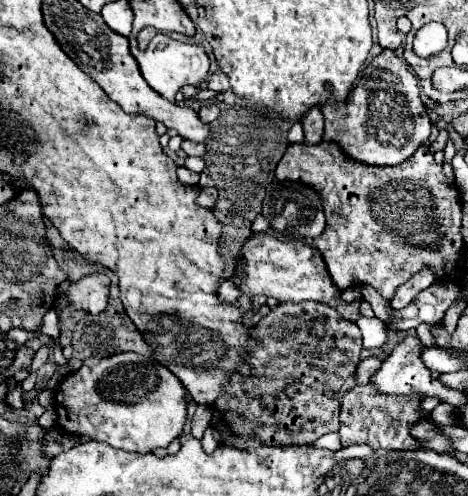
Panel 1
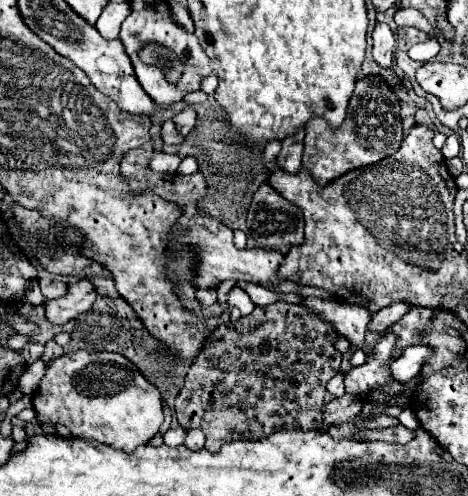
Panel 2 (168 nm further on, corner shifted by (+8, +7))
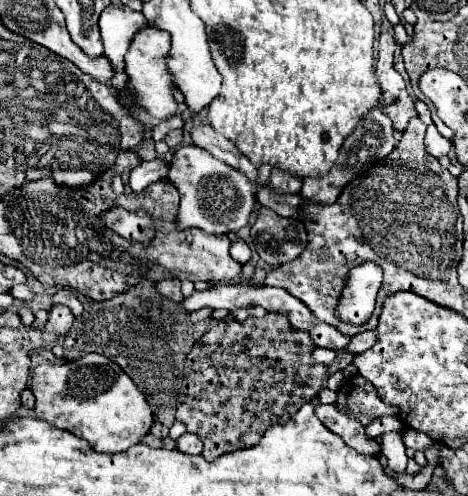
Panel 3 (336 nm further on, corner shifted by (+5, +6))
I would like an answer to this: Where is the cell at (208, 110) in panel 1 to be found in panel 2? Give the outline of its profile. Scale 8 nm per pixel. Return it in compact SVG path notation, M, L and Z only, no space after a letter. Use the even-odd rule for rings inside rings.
M186 108L184 112L180 112L180 114L174 116L174 124L176 124L178 132L182 136L186 136L194 128L194 124L196 124L196 112L192 108Z

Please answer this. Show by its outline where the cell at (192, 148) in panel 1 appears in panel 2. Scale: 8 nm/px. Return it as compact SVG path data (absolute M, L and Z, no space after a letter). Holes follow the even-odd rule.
M172 120L162 122L162 140L164 140L164 144L176 144L176 146L182 144L182 138Z

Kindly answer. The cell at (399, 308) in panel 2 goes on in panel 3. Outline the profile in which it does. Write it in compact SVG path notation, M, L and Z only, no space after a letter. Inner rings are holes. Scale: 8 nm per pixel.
M375 329L361 331L351 337L351 345L347 345L347 351L357 355L357 353L363 353L365 349L369 349L373 343L375 343Z

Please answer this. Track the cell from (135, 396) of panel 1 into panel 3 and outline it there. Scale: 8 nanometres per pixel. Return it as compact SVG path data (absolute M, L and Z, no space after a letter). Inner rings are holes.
M87 353L81 359L65 361L65 363L37 365L33 369L33 377L31 377L31 391L37 399L37 403L35 403L37 419L43 419L57 429L71 431L73 435L77 435L81 439L87 439L95 451L121 453L121 451L141 443L141 439L153 427L153 411L151 411L147 397L143 397L139 387L119 365L115 365L111 359L107 359L105 355L99 355L99 353Z

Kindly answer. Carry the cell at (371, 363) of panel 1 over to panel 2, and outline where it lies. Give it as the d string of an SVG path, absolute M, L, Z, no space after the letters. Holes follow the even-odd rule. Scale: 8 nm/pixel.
M336 374L330 382L328 382L328 394L332 394L332 396L344 396L346 392L344 392L344 374Z

